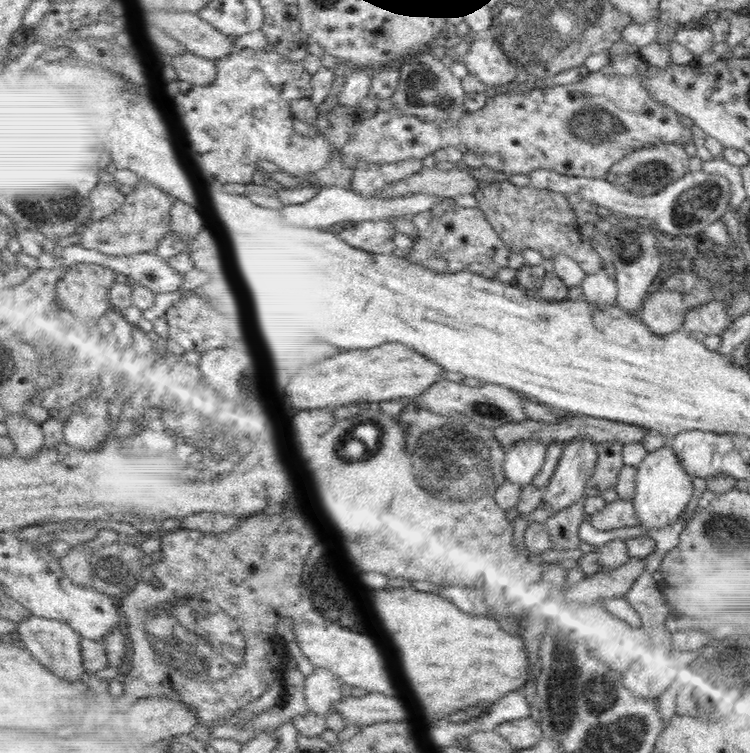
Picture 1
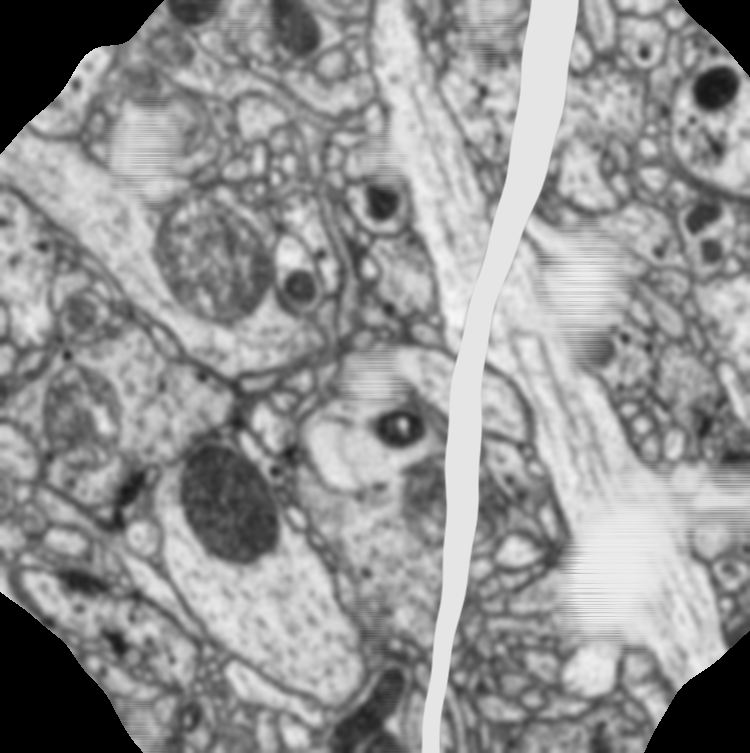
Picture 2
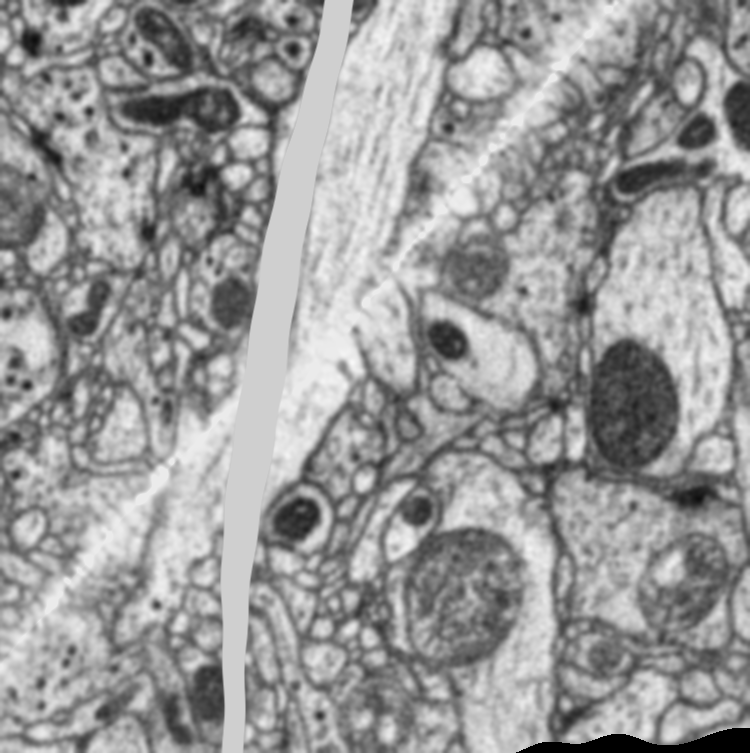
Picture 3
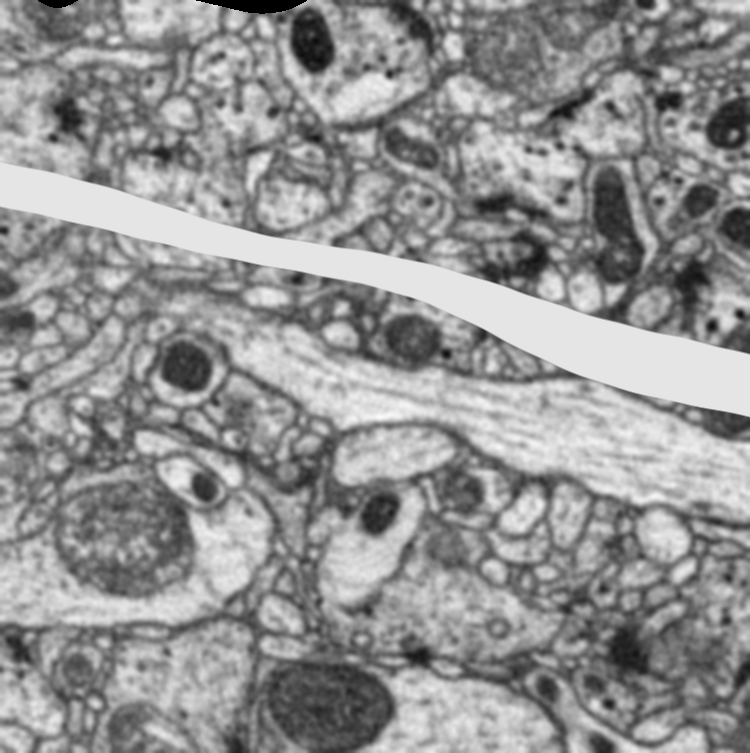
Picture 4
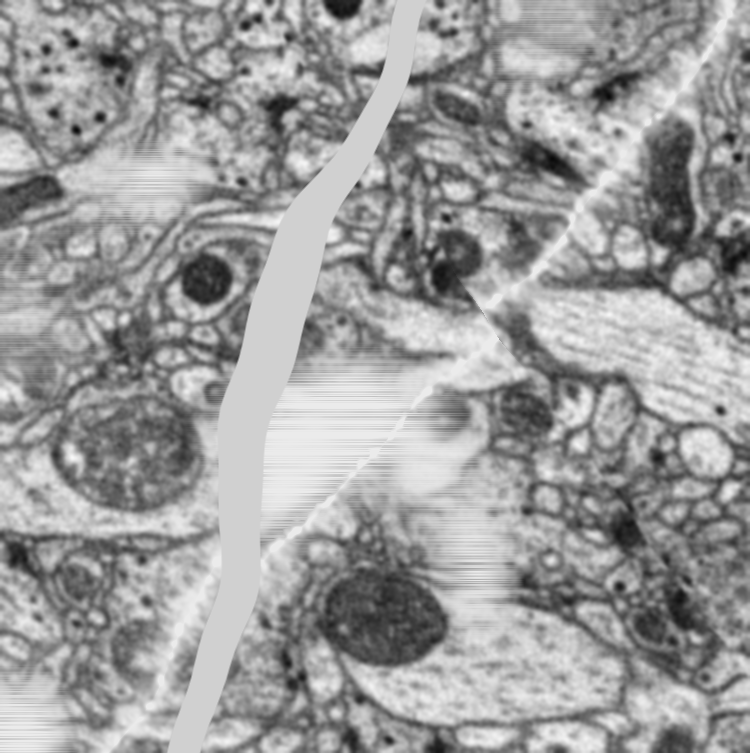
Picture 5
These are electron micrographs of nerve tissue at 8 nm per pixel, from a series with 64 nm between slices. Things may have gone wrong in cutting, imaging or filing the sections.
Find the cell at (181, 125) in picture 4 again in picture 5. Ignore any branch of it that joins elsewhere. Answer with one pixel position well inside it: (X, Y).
(218, 65)

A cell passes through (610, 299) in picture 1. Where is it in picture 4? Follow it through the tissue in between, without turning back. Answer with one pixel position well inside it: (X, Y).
(585, 294)

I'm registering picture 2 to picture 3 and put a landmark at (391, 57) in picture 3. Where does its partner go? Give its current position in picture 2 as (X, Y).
(676, 616)

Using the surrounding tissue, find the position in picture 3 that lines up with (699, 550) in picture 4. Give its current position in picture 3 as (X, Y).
(491, 36)

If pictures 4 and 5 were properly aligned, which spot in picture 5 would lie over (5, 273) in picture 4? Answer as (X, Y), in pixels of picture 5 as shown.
(47, 176)

